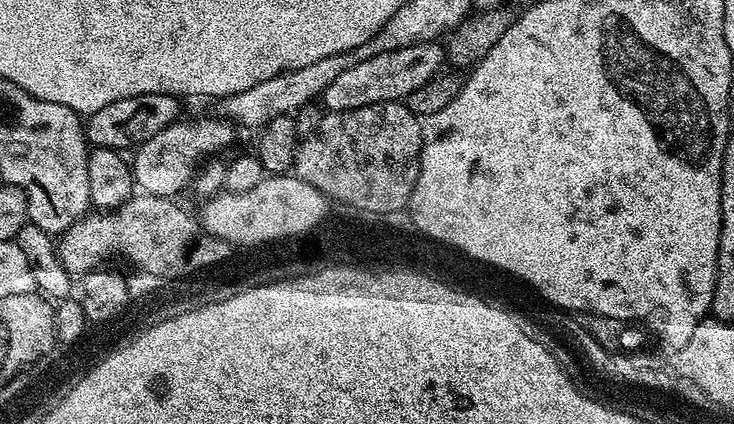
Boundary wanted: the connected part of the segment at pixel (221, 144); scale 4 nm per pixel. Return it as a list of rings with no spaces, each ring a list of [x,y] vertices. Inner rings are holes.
[[[216,114],[202,116],[198,120],[181,118],[176,123],[158,130],[154,138],[146,138],[146,142],[139,144],[134,152],[136,157],[131,157],[130,167],[135,187],[149,196],[179,197],[179,192],[187,184],[189,187],[193,183],[201,165],[219,157],[216,156],[219,152],[226,151],[235,142],[235,131],[237,132],[237,129],[233,121],[225,120]]]

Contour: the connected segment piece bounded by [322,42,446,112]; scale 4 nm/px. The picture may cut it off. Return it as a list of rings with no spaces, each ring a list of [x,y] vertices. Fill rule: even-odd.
[[[436,42],[411,44],[398,50],[374,54],[374,58],[366,58],[366,62],[350,66],[350,70],[342,70],[342,74],[338,74],[338,78],[326,86],[322,97],[323,107],[330,112],[341,112],[358,110],[358,106],[370,106],[383,100],[407,101],[408,96],[418,90],[418,86],[426,86],[430,78],[441,75],[445,64],[445,49]]]

